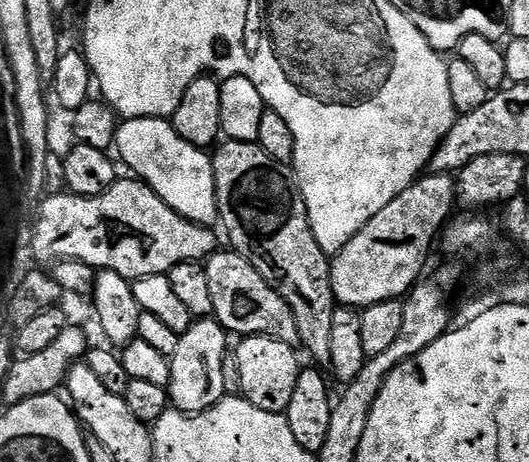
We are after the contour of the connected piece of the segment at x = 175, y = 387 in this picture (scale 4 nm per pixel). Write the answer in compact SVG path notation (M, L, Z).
M198 318L189 330L178 337L176 354L170 357L170 386L168 400L179 412L207 412L216 406L227 395L224 386L224 358L228 354L226 348L228 333L213 318Z

